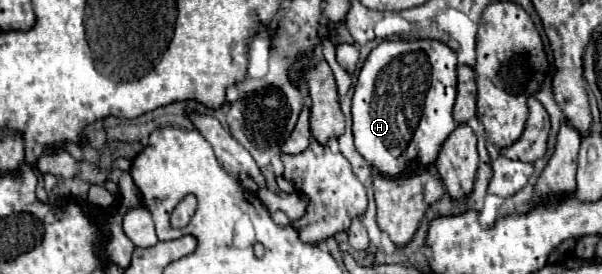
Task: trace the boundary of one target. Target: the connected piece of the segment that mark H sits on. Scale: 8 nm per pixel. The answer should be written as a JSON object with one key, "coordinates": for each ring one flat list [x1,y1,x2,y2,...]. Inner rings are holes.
{"coordinates":[[385,40,381,42,367,58,365,66,361,68,357,86,355,86,355,94,353,94,353,136,355,136,355,148,357,152,365,158,365,162,381,176,385,178,405,178,409,174,409,170,415,164,421,164,425,168,431,168,437,160,437,154,441,150,441,144,447,140,449,132,453,132,453,128,457,126,453,120,453,104,455,104,455,92,457,92,457,54,445,46,443,42,437,40,413,40,413,42,405,42,405,40]]}

